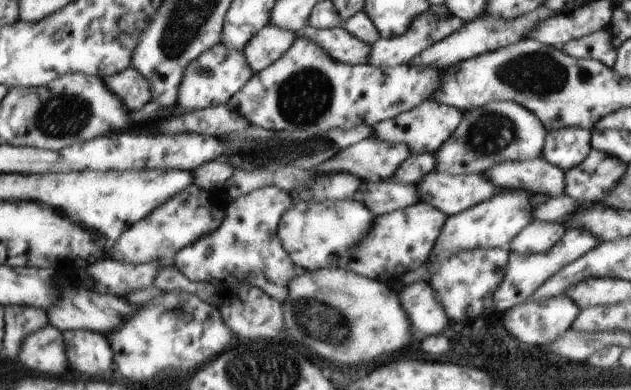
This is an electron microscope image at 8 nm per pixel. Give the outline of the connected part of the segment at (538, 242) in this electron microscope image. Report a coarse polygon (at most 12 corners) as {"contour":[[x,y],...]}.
{"contour":[[531,220],[508,244],[517,255],[550,251],[565,226]]}

